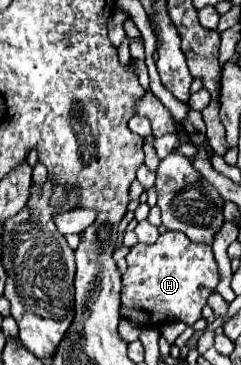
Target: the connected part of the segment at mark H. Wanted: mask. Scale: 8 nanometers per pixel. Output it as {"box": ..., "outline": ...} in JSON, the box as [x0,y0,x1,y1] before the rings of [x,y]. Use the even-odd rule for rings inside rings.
{"box":[120,230,220,326],"outline":[[[166,230],[160,234],[160,238],[154,244],[134,244],[126,256],[126,262],[128,262],[128,270],[122,276],[124,288],[122,288],[120,314],[142,326],[162,324],[168,320],[180,320],[180,322],[186,322],[188,326],[192,326],[200,318],[200,312],[206,304],[210,290],[214,290],[220,280],[218,264],[212,254],[212,248],[206,244],[196,244],[196,242],[188,240],[188,236],[182,232]]]}

